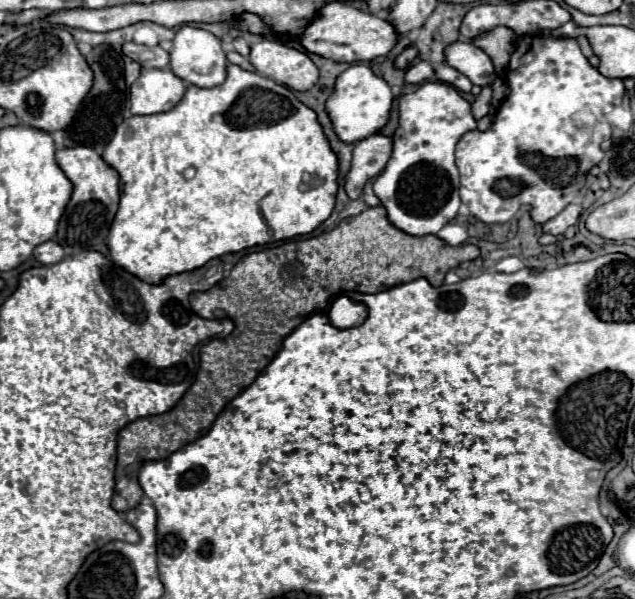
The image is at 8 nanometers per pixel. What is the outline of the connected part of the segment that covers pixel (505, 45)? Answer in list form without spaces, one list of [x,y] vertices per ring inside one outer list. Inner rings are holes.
[[[498,26],[474,40],[474,44],[492,58],[492,64],[494,64],[494,70],[498,76],[504,76],[504,72],[508,68],[508,60],[514,50],[512,42],[514,42],[514,32],[504,26]]]

